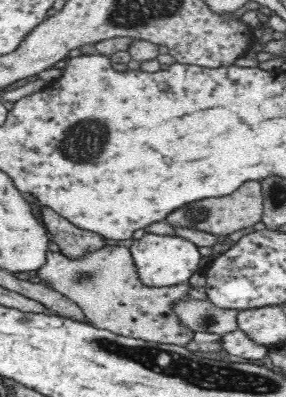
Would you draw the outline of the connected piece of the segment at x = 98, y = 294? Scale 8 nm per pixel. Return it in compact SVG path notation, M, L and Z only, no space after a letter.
M108 244L86 254L80 260L66 258L62 252L49 251L46 263L37 271L38 277L48 281L52 289L71 299L82 309L86 323L134 339L187 347L194 330L177 317L175 305L192 300L190 282L168 287L148 287L142 283L128 245Z

